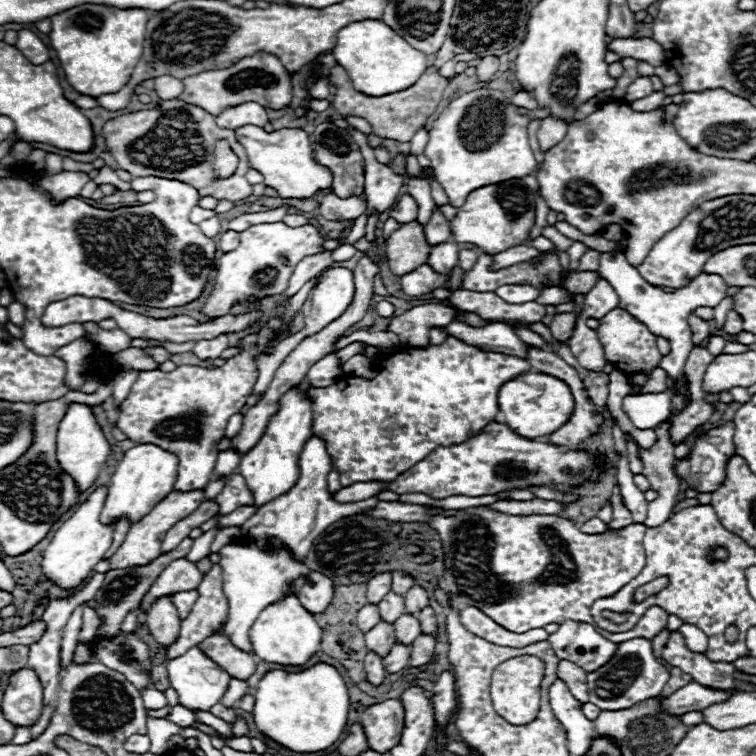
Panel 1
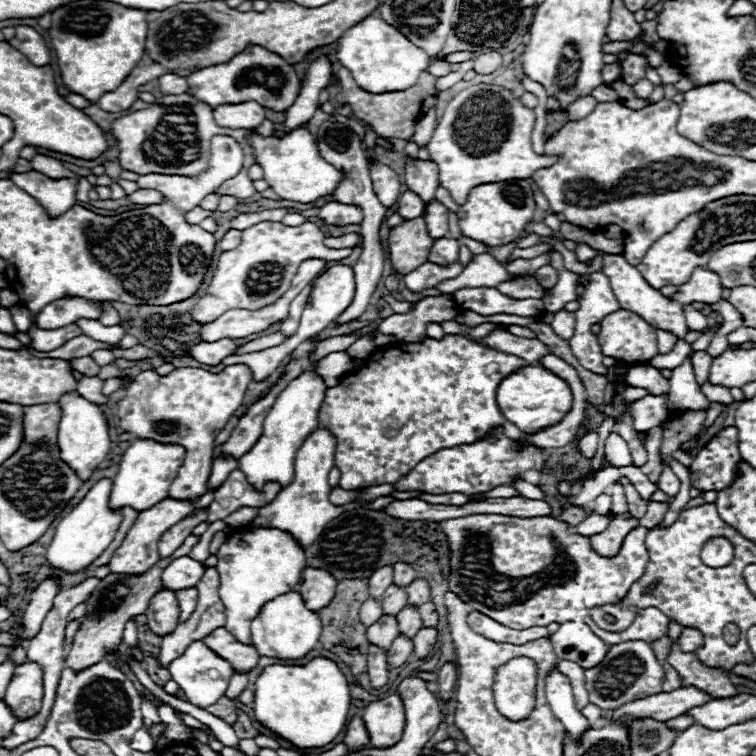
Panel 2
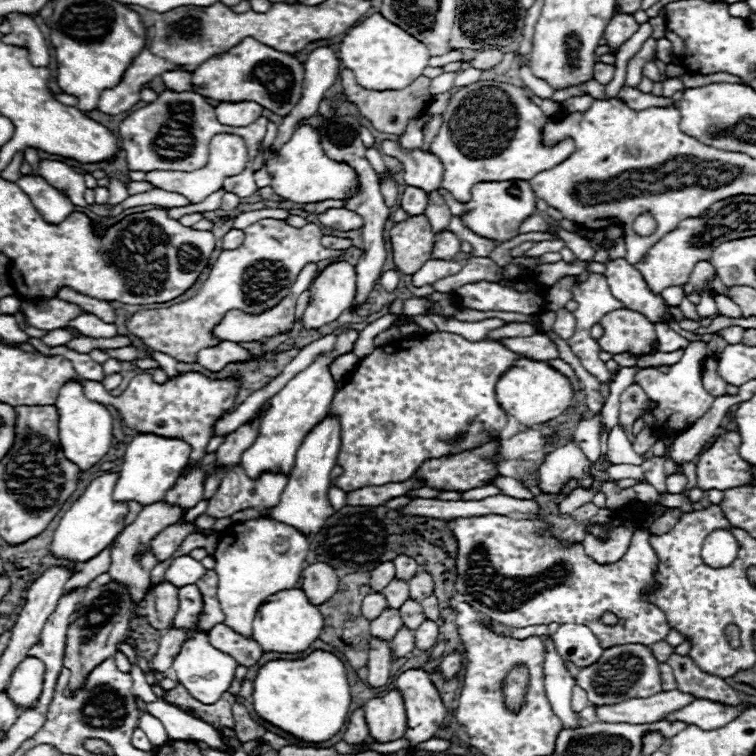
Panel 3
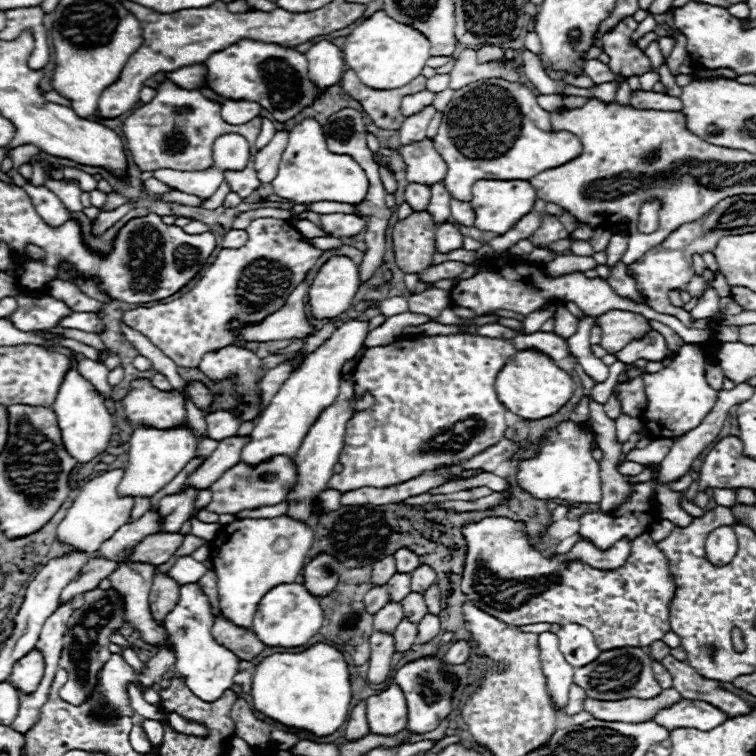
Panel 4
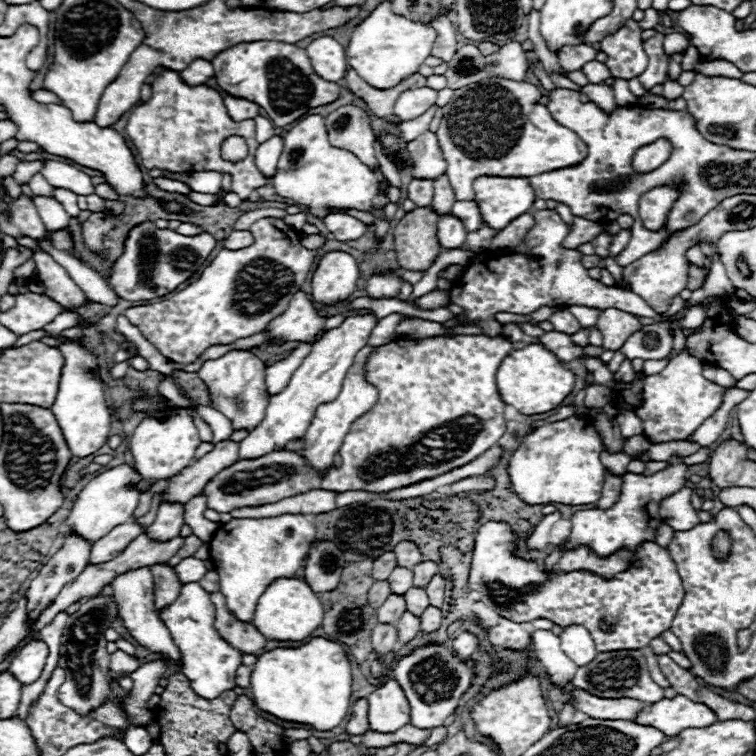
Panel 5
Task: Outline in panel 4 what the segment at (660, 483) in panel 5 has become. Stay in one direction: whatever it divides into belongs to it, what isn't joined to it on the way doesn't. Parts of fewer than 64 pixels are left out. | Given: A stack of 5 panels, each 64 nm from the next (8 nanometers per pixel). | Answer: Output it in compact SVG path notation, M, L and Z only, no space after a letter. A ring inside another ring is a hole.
M738 384L738 386L732 388L732 390L722 390L722 392L718 394L716 406L714 406L712 412L708 414L708 418L704 418L704 422L702 422L700 426L696 426L696 430L690 430L688 434L684 434L684 436L680 436L680 438L674 440L672 450L668 452L666 460L662 462L662 470L660 470L660 474L658 474L658 480L660 480L662 484L672 484L672 482L680 480L684 474L688 474L688 470L690 470L694 458L696 458L710 442L714 442L714 438L716 438L718 432L722 430L724 420L726 420L730 408L736 406L736 404L740 404L740 402L744 402L744 398L750 398L750 396L752 396L752 388L750 388L748 384ZM654 480L638 482L638 484L632 484L632 490L634 490L634 494L626 502L622 502L618 508L614 508L612 512L588 512L588 514L582 514L578 518L578 524L580 524L578 534L580 534L580 538L590 540L600 550L608 550L620 538L628 538L632 542L640 534L648 532L650 526L658 520L658 518L644 518L644 516L654 516L656 514L656 508L654 508L656 502L650 500L650 498L656 496L656 482Z

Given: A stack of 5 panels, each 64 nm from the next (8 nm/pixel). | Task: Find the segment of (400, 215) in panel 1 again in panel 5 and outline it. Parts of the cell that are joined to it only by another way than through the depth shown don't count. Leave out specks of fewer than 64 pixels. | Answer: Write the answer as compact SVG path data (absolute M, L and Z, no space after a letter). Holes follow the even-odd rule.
M414 178L408 184L408 198L412 198L416 206L428 206L428 204L432 204L434 182L432 180L418 180L418 178Z

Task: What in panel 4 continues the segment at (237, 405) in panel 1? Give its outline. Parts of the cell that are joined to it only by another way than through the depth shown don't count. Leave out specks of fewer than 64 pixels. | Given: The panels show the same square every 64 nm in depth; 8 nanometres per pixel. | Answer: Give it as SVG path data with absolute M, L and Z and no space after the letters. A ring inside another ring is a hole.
M134 380L132 388L124 396L122 404L124 404L126 416L130 418L130 422L134 426L146 424L146 426L156 426L156 428L172 428L172 426L178 426L178 424L186 422L186 410L184 410L182 394L178 394L176 390L160 392L148 380ZM192 382L186 392L190 394L190 398L196 402L196 406L202 410L202 412L208 412L210 410L210 404L212 404L212 396L210 392L200 384L200 382ZM188 490L184 494L172 494L160 500L160 518L162 518L162 526L158 532L180 532L182 524L188 520L190 512L192 512L192 502L196 498L198 490Z

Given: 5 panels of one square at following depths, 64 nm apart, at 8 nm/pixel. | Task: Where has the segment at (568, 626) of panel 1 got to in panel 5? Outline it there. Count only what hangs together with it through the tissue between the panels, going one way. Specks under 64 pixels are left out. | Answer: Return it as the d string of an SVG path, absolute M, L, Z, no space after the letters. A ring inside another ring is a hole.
M582 626L564 628L560 634L560 644L562 644L562 650L568 654L568 658L576 666L586 666L598 654L594 648L594 640L592 640L590 632Z

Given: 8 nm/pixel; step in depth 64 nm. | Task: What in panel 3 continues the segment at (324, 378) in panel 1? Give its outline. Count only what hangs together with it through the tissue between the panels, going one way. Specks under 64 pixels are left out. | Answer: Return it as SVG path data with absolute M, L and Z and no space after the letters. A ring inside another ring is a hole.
M346 354L346 356L340 356L334 364L332 364L332 376L336 382L340 382L346 374L352 372L352 368L358 364L358 358L354 354Z

